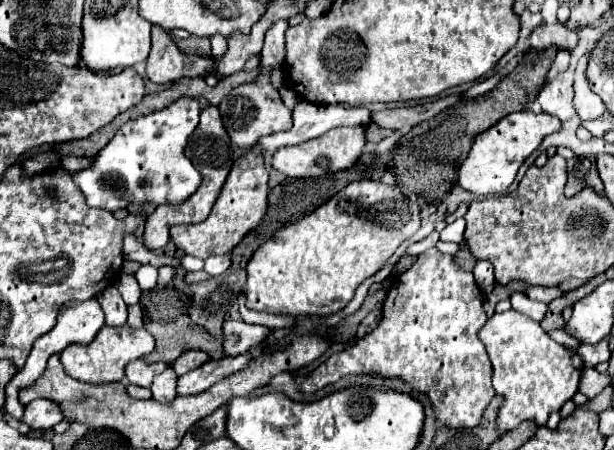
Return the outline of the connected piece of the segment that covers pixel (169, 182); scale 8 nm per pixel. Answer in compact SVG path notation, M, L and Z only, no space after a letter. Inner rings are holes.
M183 97L153 115L127 121L117 135L95 155L95 163L89 169L75 173L75 183L87 197L91 207L103 207L115 211L129 203L181 203L201 183L199 171L185 157L183 147L187 137L199 123L199 103Z

